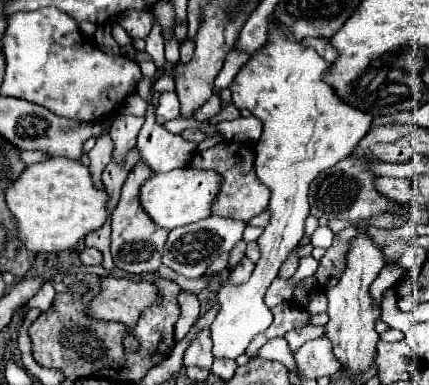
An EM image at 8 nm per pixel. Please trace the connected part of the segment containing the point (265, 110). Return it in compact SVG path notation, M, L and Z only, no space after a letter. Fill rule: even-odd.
M274 17L268 23L268 39L266 43L248 59L248 63L238 71L234 81L230 83L232 91L232 103L238 109L248 109L254 117L258 117L264 123L264 139L256 143L256 175L258 179L270 187L272 197L270 197L270 223L264 229L262 237L258 239L260 247L260 259L244 285L230 285L222 283L218 291L220 299L220 311L210 327L210 337L212 337L212 355L216 359L236 359L246 351L250 341L254 339L256 333L262 333L270 327L272 323L272 311L264 303L264 295L270 287L270 283L278 277L280 265L288 259L288 255L298 247L300 239L304 237L304 219L310 215L308 207L308 187L310 183L318 177L328 167L334 167L338 161L348 157L356 145L368 135L368 131L374 125L374 115L358 111L356 107L344 103L336 91L324 81L324 75L330 71L330 63L326 63L316 49L306 47L302 41L292 37L292 31L280 25Z

